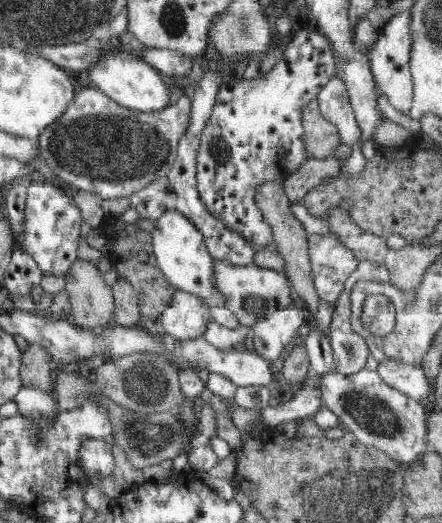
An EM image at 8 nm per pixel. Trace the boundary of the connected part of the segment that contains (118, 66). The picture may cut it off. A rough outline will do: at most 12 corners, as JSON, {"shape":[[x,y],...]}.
{"shape":[[126,52],[103,54],[91,85],[127,113],[168,109],[161,73]]}

